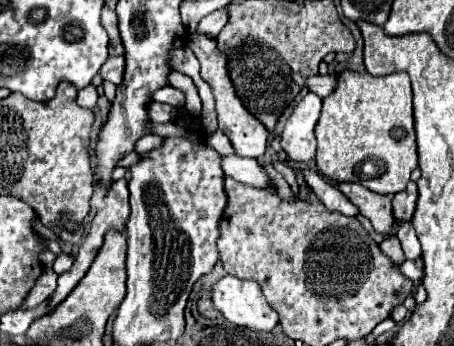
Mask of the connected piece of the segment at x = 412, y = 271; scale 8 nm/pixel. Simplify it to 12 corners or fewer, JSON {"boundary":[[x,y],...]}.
{"boundary":[[405,260],[396,266],[406,277],[417,283],[423,271],[414,261]]}

